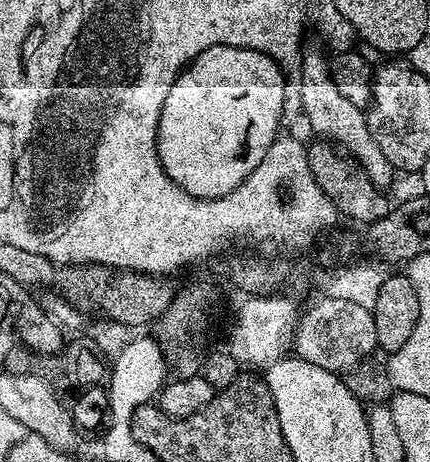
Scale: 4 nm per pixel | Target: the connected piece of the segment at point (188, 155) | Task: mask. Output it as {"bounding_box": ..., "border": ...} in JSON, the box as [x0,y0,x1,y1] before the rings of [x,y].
{"bounding_box":[158,46,286,198],"border":[[[213,46],[200,52],[179,74],[158,121],[158,155],[164,172],[184,192],[197,198],[228,196],[264,160],[264,152],[279,137],[278,121],[286,106],[283,67],[273,58],[240,46]]]}

